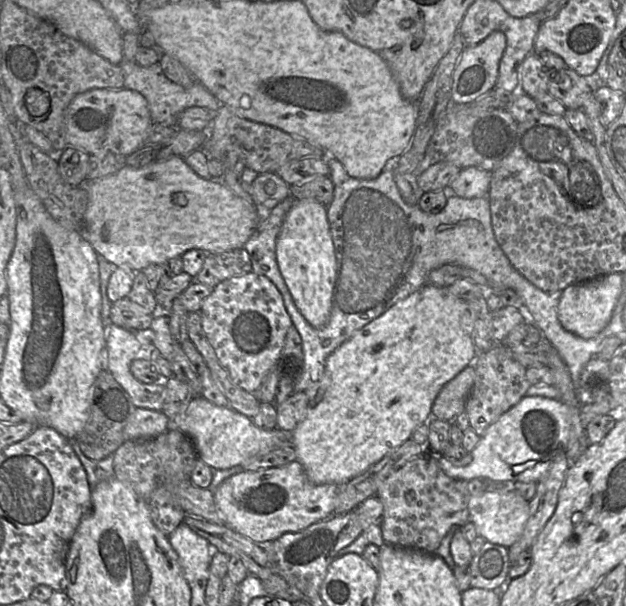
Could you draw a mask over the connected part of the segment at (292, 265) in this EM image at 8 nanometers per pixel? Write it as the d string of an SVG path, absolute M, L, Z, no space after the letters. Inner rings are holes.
M315 199L295 200L279 233L276 260L293 301L314 328L322 328L329 320L337 279L335 248L327 217L327 206Z

